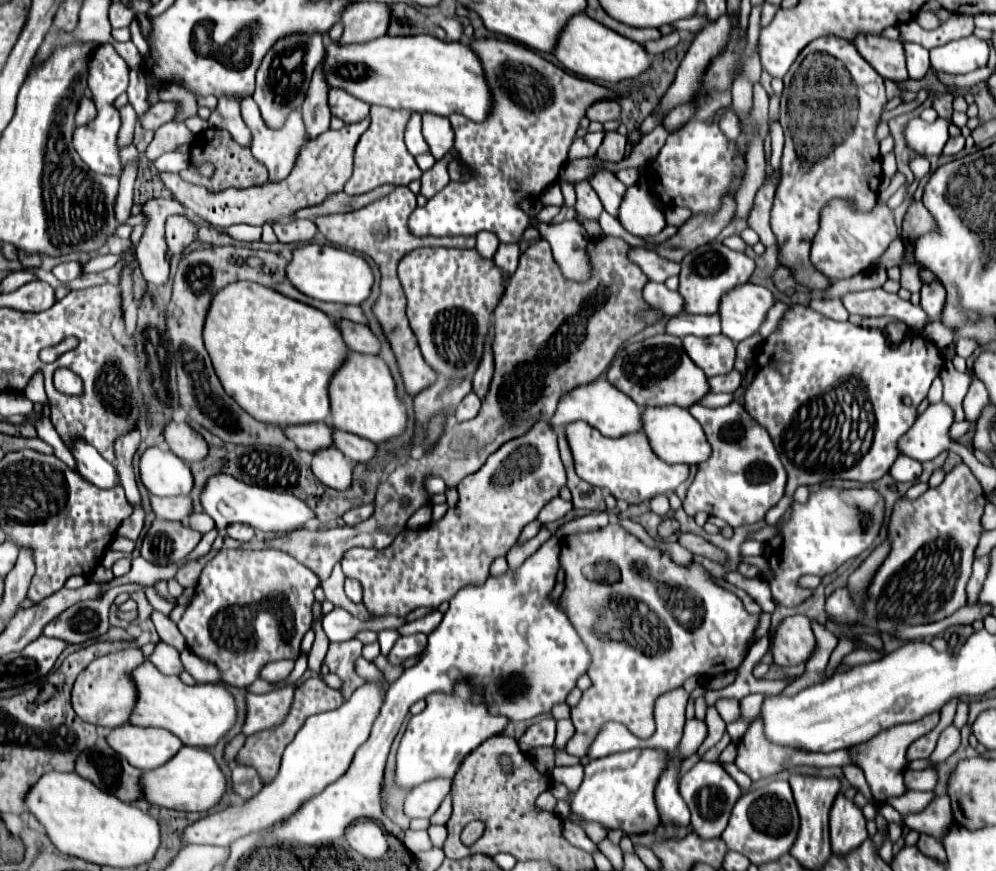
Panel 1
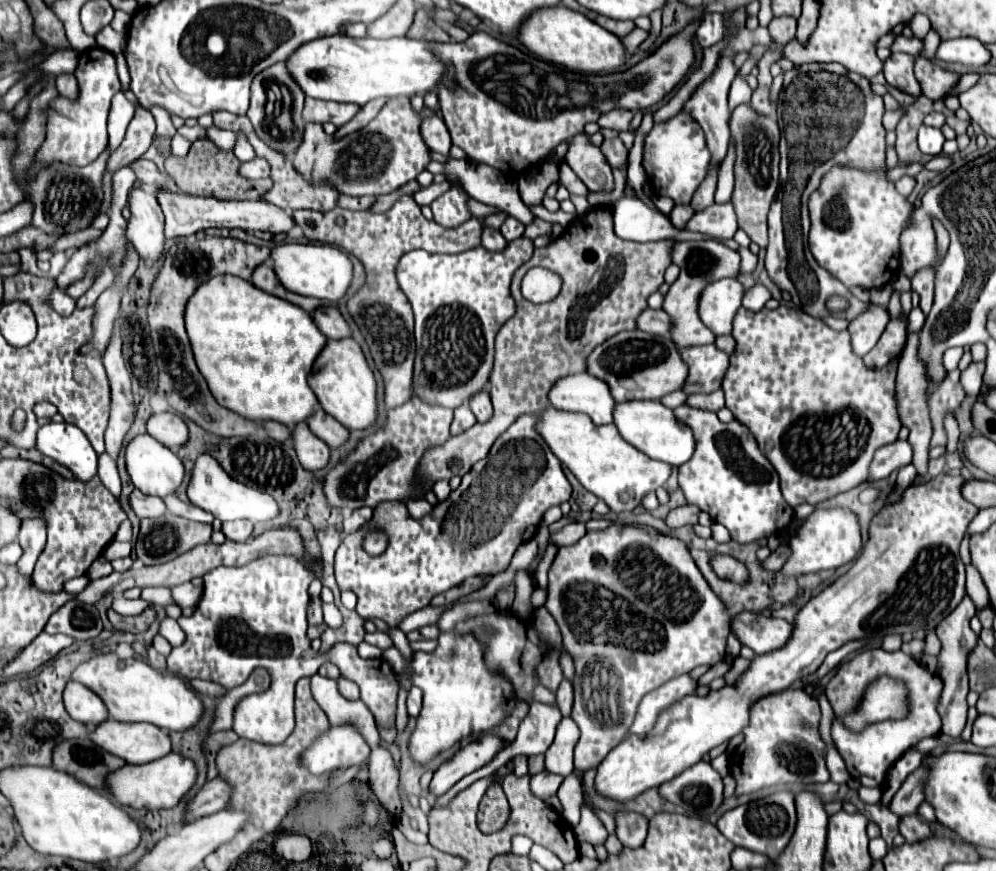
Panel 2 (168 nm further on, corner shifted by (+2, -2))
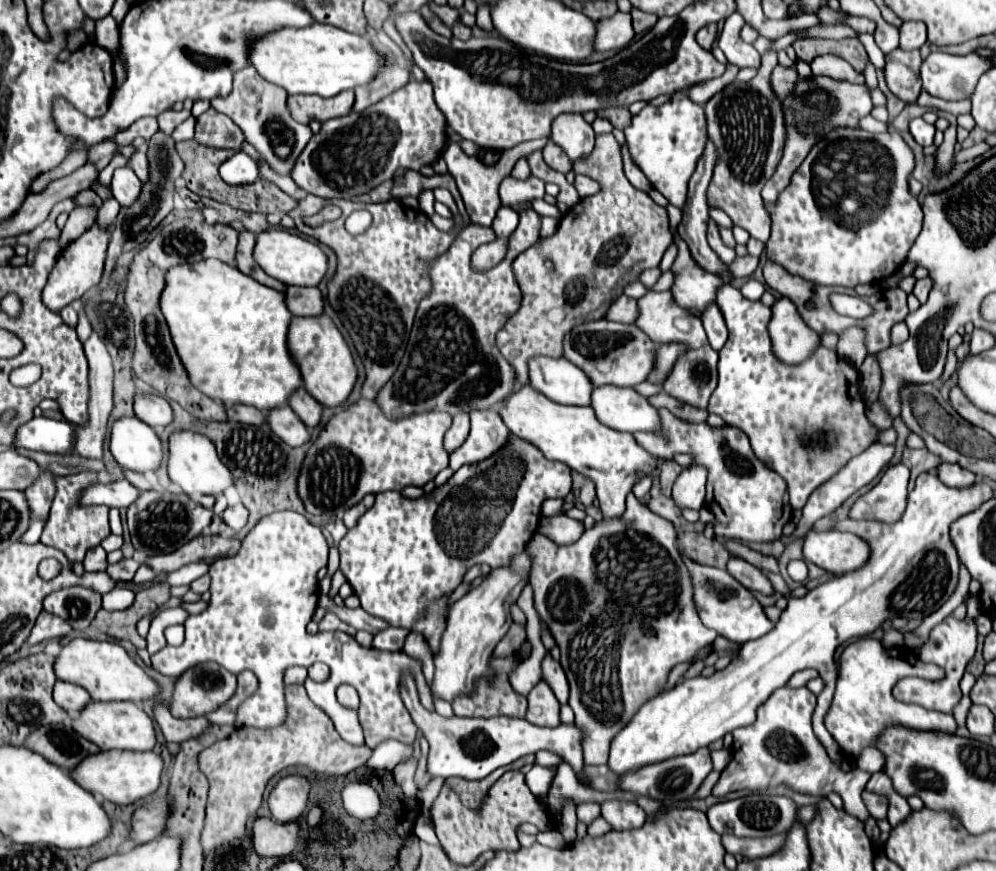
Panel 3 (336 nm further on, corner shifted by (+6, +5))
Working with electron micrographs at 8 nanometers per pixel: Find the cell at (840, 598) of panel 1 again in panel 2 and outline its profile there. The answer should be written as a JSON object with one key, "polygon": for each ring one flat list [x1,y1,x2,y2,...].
{"polygon":[[940,474,920,486,910,486,898,504,882,508,872,518,868,528,868,542,864,544,864,550,852,564,852,568,798,610,794,618,794,634,786,642,786,648,778,648,778,652,768,652,766,656,754,656,748,670,736,680,734,686,710,690,706,698,700,698,696,694,684,696,678,704,674,704,674,708,666,708,666,712,658,716,658,724,654,726,654,732,650,736,628,736,626,740,622,740,598,766,596,790,616,802,628,802,644,790,672,780,692,764,700,762,702,756,712,748,740,734,748,724,750,706,766,694,778,694,790,688,792,672,816,672,828,652,838,650,850,640,934,630,936,624,946,618,966,596,964,564,960,560,958,546,968,530,968,524,978,514,978,508,968,500,962,500,960,486,960,476]]}

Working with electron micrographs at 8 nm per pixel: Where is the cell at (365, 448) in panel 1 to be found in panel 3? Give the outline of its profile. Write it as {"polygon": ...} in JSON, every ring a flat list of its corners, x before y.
{"polygon":[[298,389,298,393,294,393,294,397,290,397,288,403,306,427,316,427,320,423,322,405,318,405,318,401,314,401,314,397,310,397,310,393,306,393,306,389]]}

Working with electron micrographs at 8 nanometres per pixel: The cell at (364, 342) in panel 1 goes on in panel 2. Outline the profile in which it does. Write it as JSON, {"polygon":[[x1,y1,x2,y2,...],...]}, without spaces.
{"polygon":[[320,306,312,312,312,320,318,326,318,330,332,340,340,340,340,338,348,338,350,336,350,328,346,324,346,320,342,318,342,314,332,308,332,306]]}

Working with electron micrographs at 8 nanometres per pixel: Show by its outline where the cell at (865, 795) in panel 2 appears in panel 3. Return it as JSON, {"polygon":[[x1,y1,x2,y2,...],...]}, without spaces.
{"polygon":[[806,687,776,689,768,701,758,707,758,719,742,729,736,729,732,745,732,761,722,771,712,795,722,797,738,789,768,789,776,785,788,785,798,793,828,795,838,793,844,801,844,811,850,811,858,819,866,819,868,811,860,799,870,773,862,769,842,771,838,769,818,737,812,731,812,713,816,707,816,695]]}

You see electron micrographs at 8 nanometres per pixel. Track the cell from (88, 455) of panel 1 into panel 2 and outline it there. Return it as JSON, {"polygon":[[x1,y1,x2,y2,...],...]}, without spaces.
{"polygon":[[44,424,36,436,36,450,70,468,72,474,82,482,96,474,98,456,88,438,74,424]]}

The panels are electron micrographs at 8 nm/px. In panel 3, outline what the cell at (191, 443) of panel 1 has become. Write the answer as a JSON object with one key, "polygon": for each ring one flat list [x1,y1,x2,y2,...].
{"polygon":[[136,395,134,413,140,421,144,421,150,427,168,427,174,419,174,413,168,401,158,395]]}

